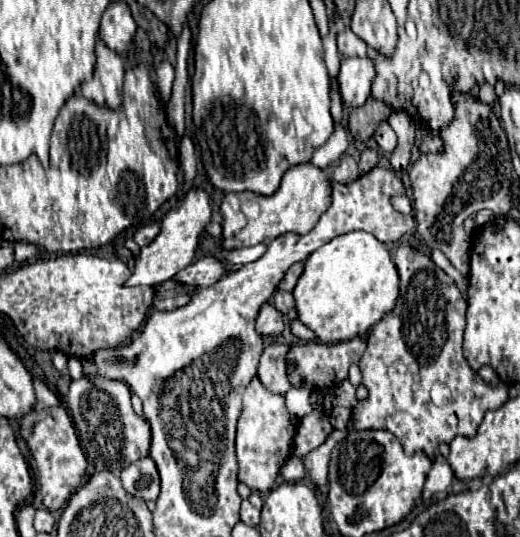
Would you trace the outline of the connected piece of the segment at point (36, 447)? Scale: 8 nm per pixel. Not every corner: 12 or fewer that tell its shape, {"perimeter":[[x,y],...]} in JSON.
{"perimeter":[[63,407],[31,411],[43,505],[55,511],[83,485],[87,457]]}

